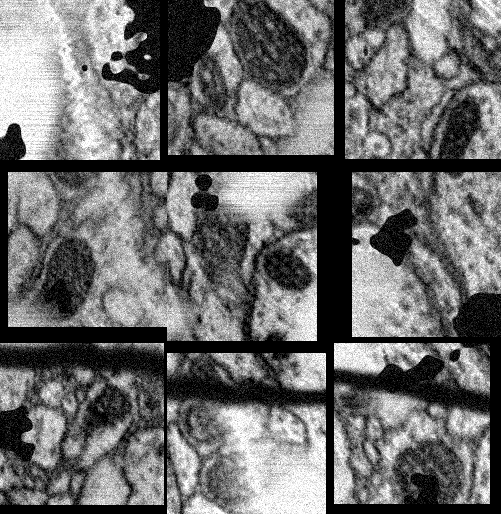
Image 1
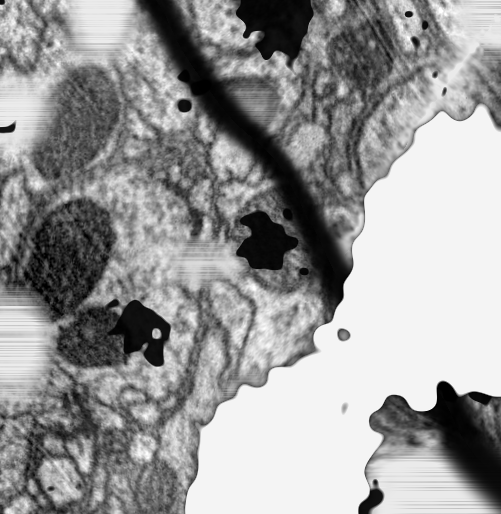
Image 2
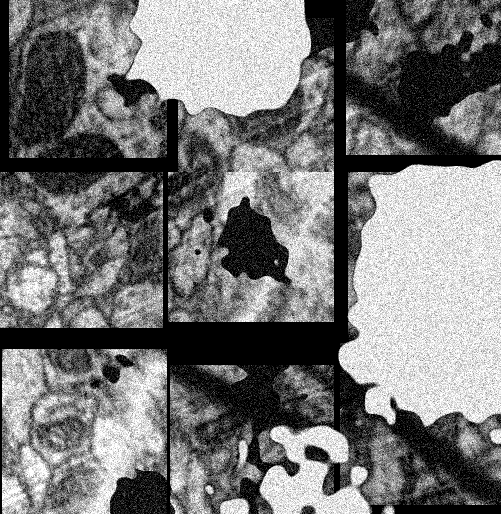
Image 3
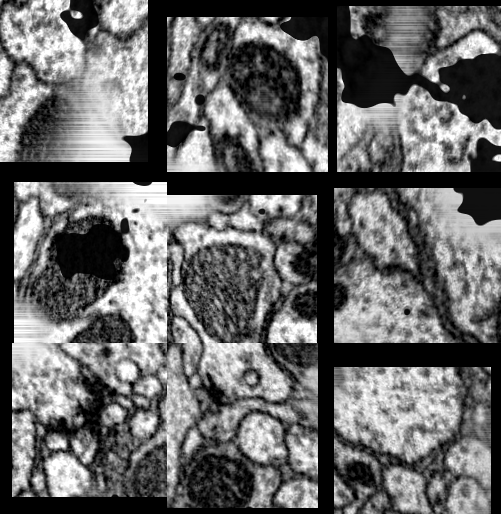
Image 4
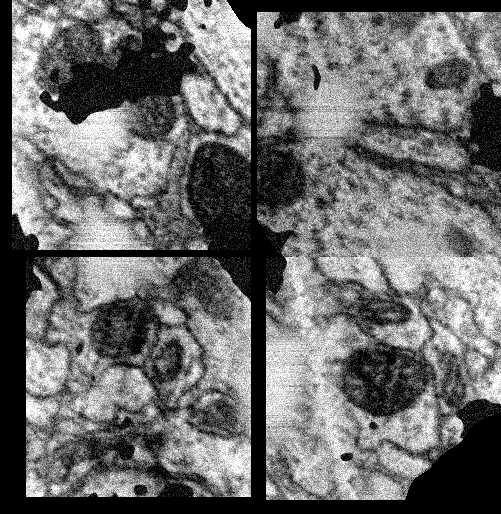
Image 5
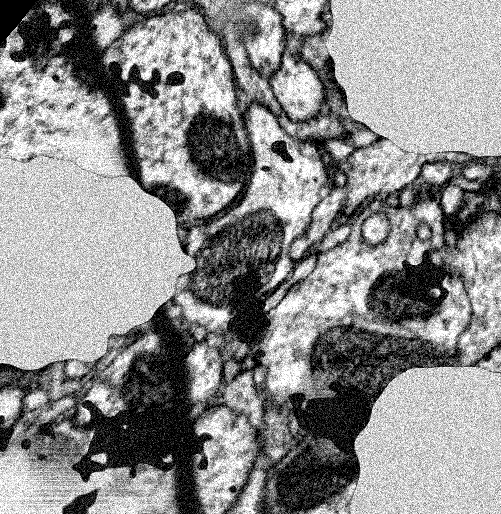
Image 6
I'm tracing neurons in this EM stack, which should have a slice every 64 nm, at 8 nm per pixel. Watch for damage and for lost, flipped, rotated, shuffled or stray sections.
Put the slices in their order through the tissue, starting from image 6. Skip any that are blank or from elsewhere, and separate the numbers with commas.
6, 4, 2, 5, 3, 1

